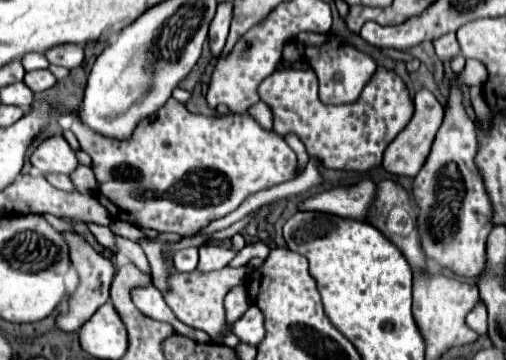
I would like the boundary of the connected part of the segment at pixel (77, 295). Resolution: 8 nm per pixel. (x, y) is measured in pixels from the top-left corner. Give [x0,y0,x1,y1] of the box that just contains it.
[56,231,116,333]

